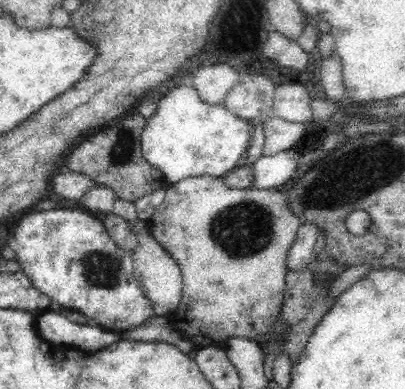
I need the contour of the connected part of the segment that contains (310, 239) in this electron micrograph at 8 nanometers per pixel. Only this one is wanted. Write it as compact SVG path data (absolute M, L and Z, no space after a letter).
M300 226L296 240L288 249L285 269L293 272L302 272L309 268L314 258L314 244L318 240L318 232L314 226Z

